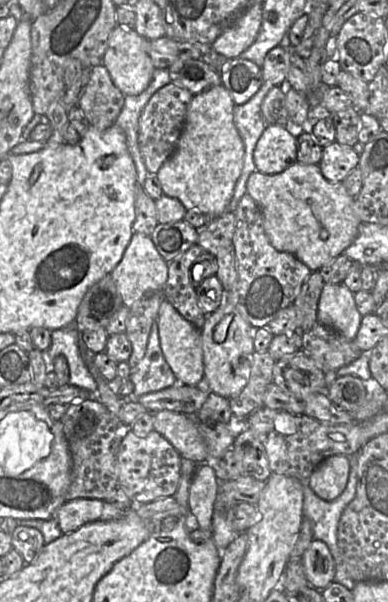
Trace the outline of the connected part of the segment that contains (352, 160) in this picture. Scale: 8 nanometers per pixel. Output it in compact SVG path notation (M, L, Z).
M333 142L323 148L319 168L330 183L342 183L355 168L359 167L360 156L353 147Z

